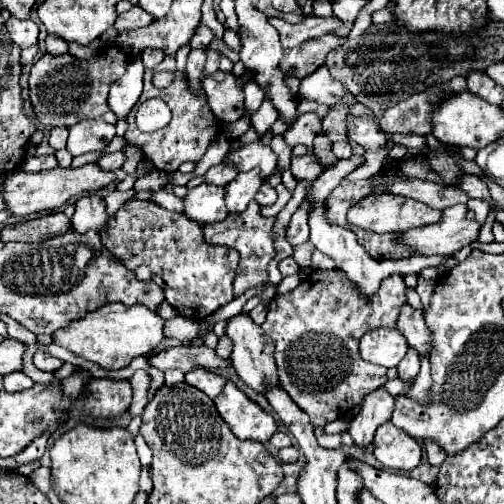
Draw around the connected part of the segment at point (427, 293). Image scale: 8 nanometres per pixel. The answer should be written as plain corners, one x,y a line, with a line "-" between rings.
418,276
418,286
416,286
416,292
420,294
422,302
424,302
424,308
428,308
428,300
432,296
432,290
434,290
434,282
428,282
424,280
422,276

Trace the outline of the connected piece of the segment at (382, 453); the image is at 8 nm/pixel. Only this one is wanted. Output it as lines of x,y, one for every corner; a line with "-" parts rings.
386,422
376,430
374,456
386,468
410,472
420,464
422,446
418,444
418,440
404,434
404,430
392,426
392,422

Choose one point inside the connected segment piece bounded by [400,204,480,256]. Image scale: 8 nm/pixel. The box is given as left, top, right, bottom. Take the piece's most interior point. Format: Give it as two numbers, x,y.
454,231

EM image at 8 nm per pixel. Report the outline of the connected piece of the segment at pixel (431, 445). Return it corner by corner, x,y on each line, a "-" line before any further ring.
424,438
424,448
426,448
426,456
428,456
428,462
432,464
432,466
440,466
446,458
448,458
448,454
438,446
438,442
434,442
432,438

